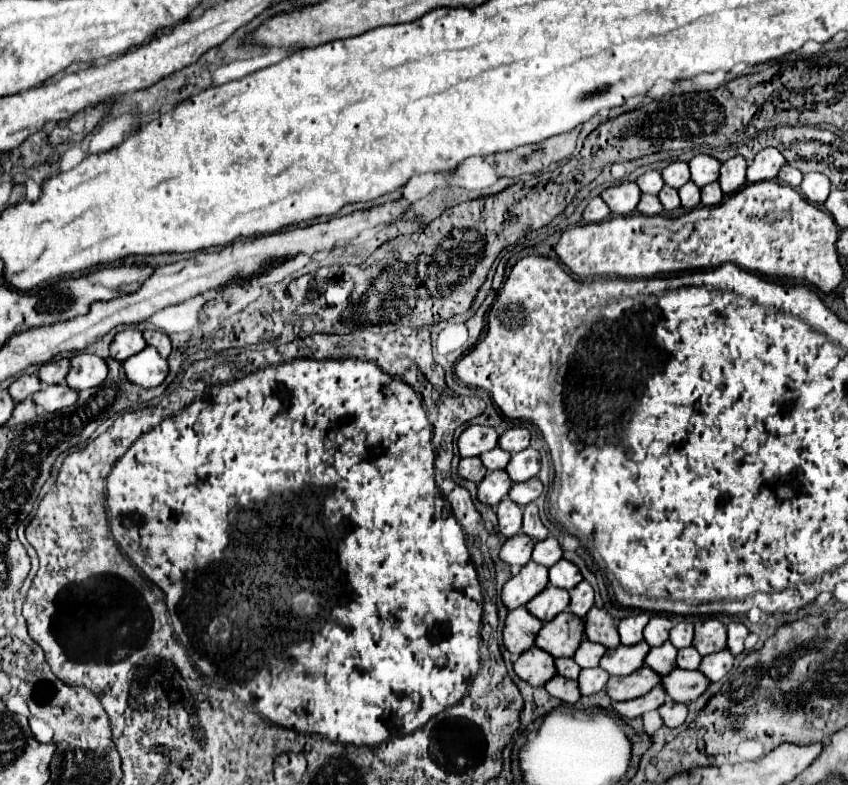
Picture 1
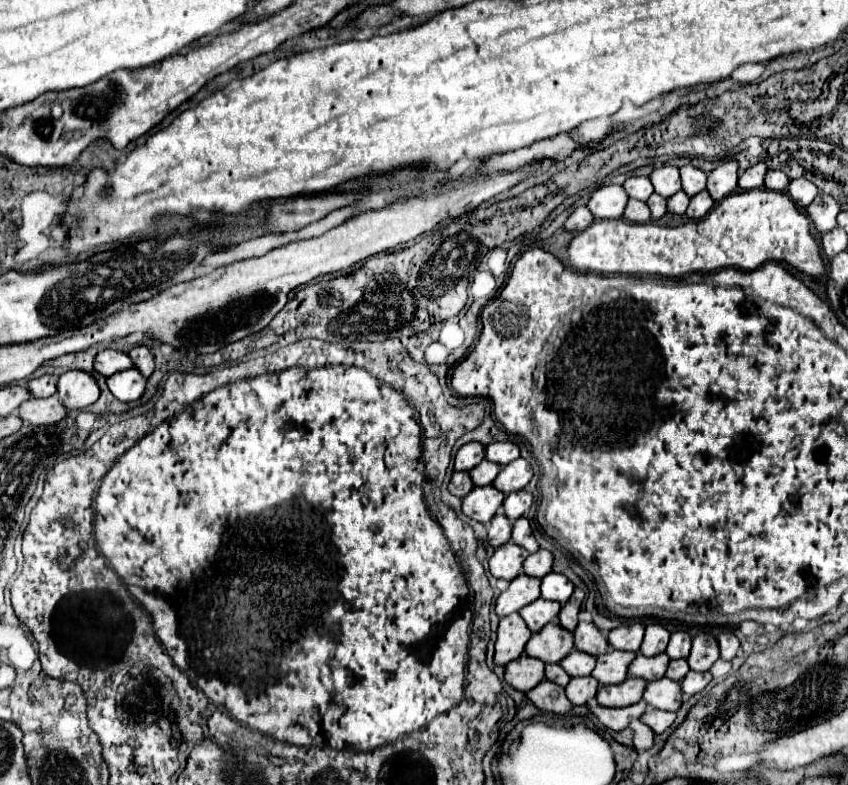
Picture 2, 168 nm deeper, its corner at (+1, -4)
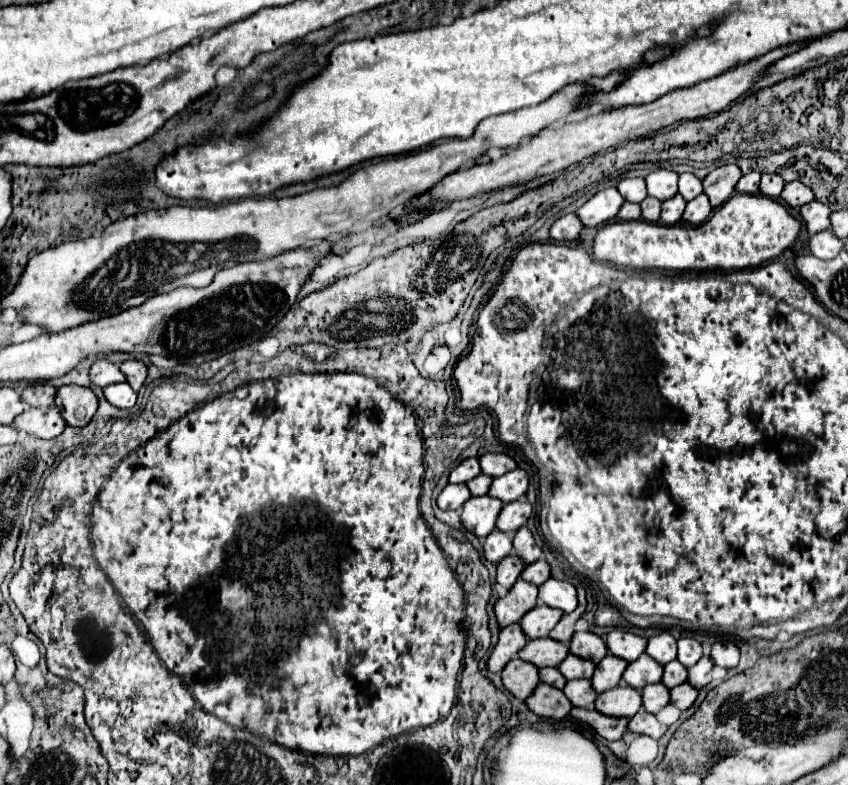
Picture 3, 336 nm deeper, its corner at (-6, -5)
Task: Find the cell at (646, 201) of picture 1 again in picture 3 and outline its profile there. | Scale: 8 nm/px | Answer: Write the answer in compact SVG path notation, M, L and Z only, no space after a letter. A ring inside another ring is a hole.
M624 202L622 210L618 212L618 218L622 218L622 220L640 220L640 218L642 218L642 208L640 208L640 204Z

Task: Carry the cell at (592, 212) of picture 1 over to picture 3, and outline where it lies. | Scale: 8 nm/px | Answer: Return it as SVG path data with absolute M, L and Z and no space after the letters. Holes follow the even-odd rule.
M566 214L566 216L562 216L560 220L554 222L554 226L550 228L550 236L552 236L552 240L568 242L568 240L576 240L580 236L582 228L584 228L584 224L578 216Z

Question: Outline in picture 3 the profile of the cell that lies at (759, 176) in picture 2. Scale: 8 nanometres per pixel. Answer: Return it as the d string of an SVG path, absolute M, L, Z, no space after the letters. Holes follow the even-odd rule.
M750 172L746 176L742 176L736 184L738 192L746 192L746 194L758 194L760 192L760 172Z

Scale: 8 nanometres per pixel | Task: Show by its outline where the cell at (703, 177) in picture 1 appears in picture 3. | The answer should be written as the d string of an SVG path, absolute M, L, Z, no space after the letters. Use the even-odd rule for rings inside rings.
M684 172L684 174L680 174L678 192L680 192L686 200L692 200L692 198L696 198L698 194L702 194L702 180L696 178L696 176L690 174L690 172Z

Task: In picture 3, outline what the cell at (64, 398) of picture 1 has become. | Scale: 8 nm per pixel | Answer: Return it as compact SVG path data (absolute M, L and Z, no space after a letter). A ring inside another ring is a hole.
M56 404L50 408L28 408L20 416L14 418L14 428L24 430L32 436L50 440L64 432L66 422L62 420L62 414Z

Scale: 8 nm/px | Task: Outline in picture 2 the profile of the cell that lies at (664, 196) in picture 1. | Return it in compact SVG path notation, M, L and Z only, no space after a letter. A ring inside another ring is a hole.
M653 193L649 199L647 199L647 207L651 211L651 219L661 219L665 213L667 213L667 199L663 199L661 195Z

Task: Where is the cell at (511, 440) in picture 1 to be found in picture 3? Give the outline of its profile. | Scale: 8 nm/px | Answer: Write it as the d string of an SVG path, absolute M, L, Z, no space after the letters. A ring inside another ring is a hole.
M488 452L488 454L480 456L480 464L482 464L482 472L492 478L502 476L516 468L516 460L512 456L498 454L498 452Z

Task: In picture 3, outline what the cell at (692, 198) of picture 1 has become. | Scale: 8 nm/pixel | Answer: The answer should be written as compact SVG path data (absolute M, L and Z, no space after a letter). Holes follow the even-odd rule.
M676 194L670 200L662 202L662 216L660 216L660 220L664 224L676 224L676 222L680 222L680 218L684 214L684 208L686 208L686 200L680 194Z

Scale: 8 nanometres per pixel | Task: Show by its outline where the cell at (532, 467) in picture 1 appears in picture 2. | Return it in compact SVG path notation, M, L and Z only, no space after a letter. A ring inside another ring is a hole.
M519 457L499 471L499 475L493 481L493 487L499 489L503 495L509 495L511 491L521 491L531 481L531 477L533 477L533 469L529 461Z

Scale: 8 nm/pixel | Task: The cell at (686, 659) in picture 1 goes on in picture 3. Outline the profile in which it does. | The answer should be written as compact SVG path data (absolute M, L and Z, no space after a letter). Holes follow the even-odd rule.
M672 660L670 664L664 666L664 676L662 676L662 684L666 684L668 688L674 688L682 682L686 682L688 678L688 670L682 668L682 664L678 660Z

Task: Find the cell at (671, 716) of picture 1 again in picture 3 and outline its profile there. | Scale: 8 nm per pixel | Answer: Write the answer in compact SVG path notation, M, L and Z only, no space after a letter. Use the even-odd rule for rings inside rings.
M640 710L636 716L630 718L628 730L636 732L636 734L646 734L646 736L658 740L660 736L664 736L664 732L668 730L668 726L660 724L654 714L648 714L646 710Z

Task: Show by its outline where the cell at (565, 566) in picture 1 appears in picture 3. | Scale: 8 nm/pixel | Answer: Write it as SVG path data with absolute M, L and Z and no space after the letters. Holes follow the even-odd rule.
M550 578L540 586L538 598L542 604L552 606L552 608L560 608L566 614L572 612L578 604L576 602L576 588L570 582L556 580L556 578Z

